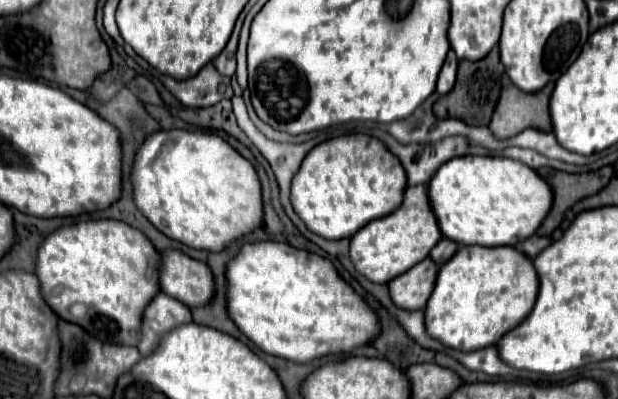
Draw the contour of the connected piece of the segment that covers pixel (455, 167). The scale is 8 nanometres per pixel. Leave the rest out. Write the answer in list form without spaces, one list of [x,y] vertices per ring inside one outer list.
[[[504,156],[452,158],[428,182],[442,234],[458,244],[516,246],[530,238],[552,206],[552,188],[530,166]]]

